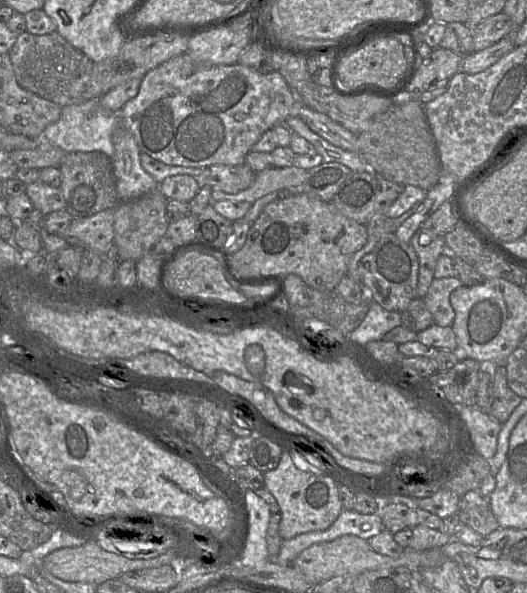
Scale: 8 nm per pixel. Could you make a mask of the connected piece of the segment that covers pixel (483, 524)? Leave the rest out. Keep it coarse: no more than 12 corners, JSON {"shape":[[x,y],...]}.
{"shape":[[479,490],[460,497],[462,524],[484,537],[500,527]]}

